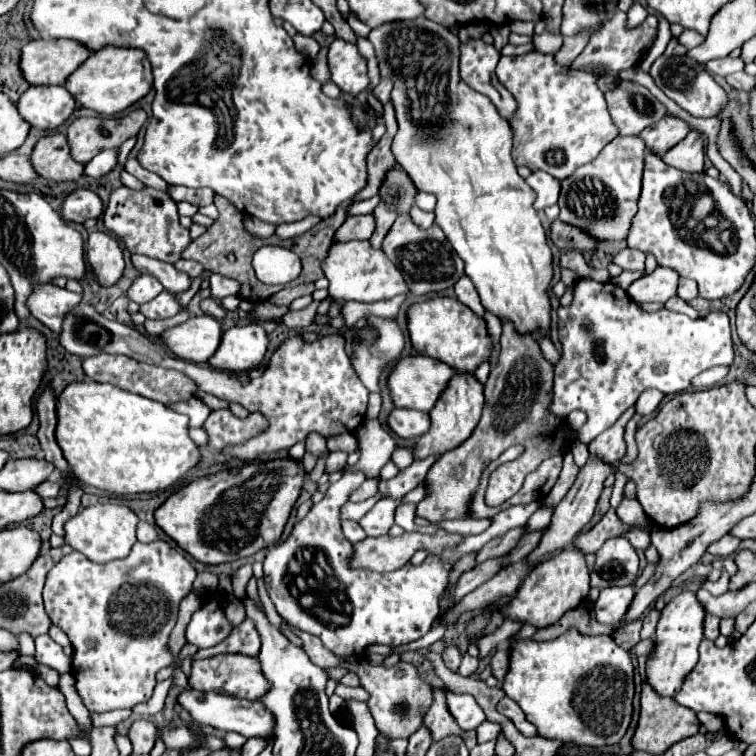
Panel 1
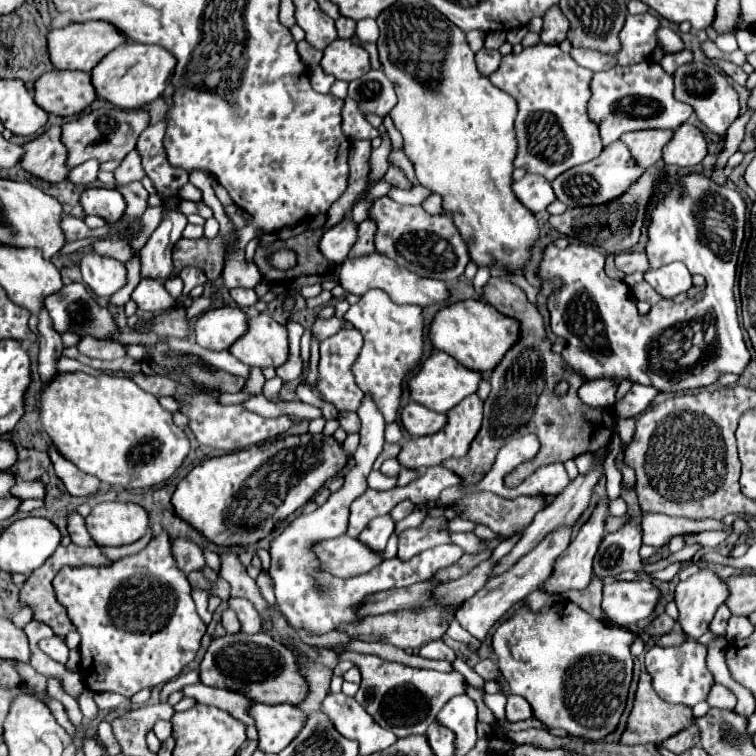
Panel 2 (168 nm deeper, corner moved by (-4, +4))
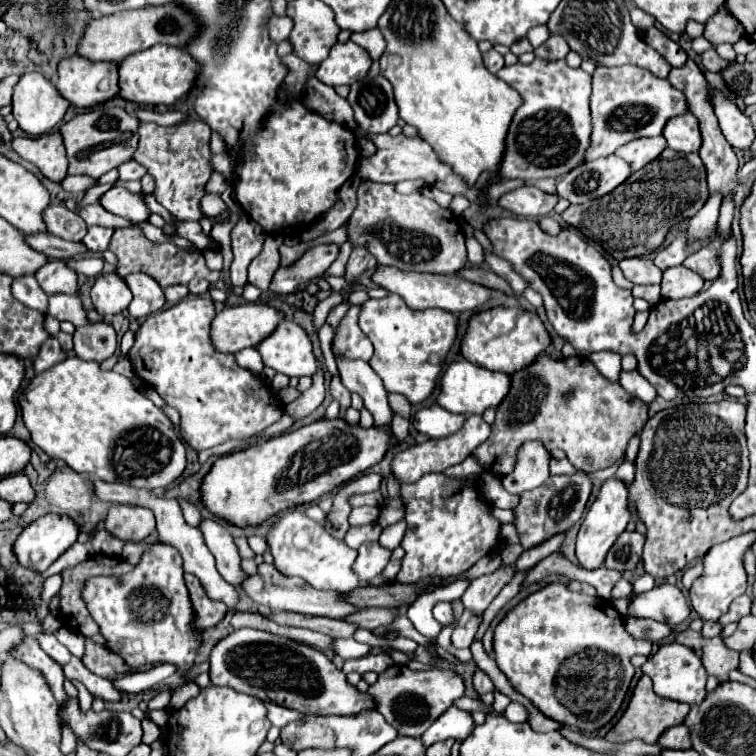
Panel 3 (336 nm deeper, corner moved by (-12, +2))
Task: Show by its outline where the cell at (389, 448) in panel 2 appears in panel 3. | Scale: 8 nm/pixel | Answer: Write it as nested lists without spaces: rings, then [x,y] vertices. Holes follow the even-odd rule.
[[[394,414],[392,430],[394,430],[396,442],[406,442],[406,438],[408,438],[408,420],[404,420],[404,418],[400,418],[400,416]]]

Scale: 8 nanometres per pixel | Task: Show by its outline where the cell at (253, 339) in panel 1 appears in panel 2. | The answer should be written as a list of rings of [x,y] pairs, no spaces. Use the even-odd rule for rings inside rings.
[[[266,314],[250,318],[250,330],[230,346],[230,352],[248,366],[278,368],[288,360],[288,332]]]

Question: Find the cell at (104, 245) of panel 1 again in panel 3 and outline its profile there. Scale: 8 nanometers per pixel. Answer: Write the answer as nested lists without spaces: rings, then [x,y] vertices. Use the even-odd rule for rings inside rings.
[[[116,272],[100,274],[90,290],[94,308],[104,314],[104,318],[112,318],[118,312],[124,312],[132,300],[132,292],[122,276]]]

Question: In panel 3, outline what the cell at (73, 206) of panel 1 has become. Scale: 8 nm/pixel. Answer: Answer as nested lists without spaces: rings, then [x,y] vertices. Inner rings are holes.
[[[114,186],[108,192],[104,192],[100,198],[100,204],[108,212],[132,222],[142,222],[142,220],[148,220],[150,216],[150,210],[146,208],[142,196],[136,196],[122,186]]]

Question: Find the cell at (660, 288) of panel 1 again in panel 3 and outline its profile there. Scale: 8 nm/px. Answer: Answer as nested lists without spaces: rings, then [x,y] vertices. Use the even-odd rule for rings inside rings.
[[[686,266],[666,268],[662,274],[662,298],[686,298],[702,290],[704,280]]]

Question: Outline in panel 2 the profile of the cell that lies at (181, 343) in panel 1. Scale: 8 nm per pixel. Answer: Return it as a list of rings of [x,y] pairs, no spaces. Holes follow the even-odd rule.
[[[222,306],[204,312],[194,324],[196,342],[208,350],[228,350],[248,332],[248,316],[240,306]]]

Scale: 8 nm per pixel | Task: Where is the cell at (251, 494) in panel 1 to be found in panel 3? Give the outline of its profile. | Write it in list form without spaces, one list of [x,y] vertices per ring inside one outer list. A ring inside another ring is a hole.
[[[338,418],[318,420],[310,426],[302,426],[282,436],[254,444],[246,450],[236,450],[232,454],[218,458],[200,484],[200,500],[216,518],[226,520],[238,528],[248,528],[248,526],[254,528],[260,526],[264,520],[276,516],[278,512],[310,504],[320,496],[332,492],[340,484],[366,472],[368,468],[372,468],[382,460],[382,456],[388,450],[388,442],[390,442],[390,434],[386,430],[376,430],[376,428],[364,430],[360,426],[348,426],[344,420]]]

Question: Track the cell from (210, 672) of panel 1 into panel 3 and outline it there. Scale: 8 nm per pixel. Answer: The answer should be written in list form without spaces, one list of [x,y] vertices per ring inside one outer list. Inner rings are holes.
[[[252,628],[234,630],[212,648],[210,680],[216,686],[230,686],[236,692],[256,696],[260,700],[272,700],[274,704],[304,714],[346,716],[374,706],[372,700],[368,700],[368,694],[358,692],[346,682],[344,672],[338,670],[324,652],[302,642]]]

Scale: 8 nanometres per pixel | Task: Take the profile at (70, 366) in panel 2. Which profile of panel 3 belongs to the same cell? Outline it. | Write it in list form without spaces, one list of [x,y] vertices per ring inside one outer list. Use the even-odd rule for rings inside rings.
[[[48,338],[42,348],[40,348],[40,354],[36,356],[34,360],[34,370],[36,372],[44,372],[46,368],[52,368],[56,362],[60,364],[62,360],[66,360],[66,354],[62,352],[60,344],[56,338]]]

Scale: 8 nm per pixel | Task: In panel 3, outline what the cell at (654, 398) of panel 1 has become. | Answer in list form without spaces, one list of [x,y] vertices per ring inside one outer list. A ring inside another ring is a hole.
[[[636,370],[634,372],[622,372],[620,374],[620,384],[630,396],[642,400],[646,406],[650,406],[658,396],[654,386],[648,380],[644,380],[644,376],[640,376]]]

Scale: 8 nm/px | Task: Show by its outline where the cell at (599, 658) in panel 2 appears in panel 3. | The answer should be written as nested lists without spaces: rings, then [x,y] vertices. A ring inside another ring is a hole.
[[[560,582],[548,584],[524,598],[494,630],[494,660],[508,676],[510,684],[542,714],[586,734],[600,730],[616,716],[636,672],[630,658],[634,654],[650,654],[650,650],[650,640],[638,640],[626,632],[622,614],[608,600],[570,592],[566,590],[566,584]]]

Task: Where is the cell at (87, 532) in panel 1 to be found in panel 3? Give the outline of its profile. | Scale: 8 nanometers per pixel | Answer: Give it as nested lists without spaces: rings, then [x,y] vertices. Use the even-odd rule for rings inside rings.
[[[114,504],[104,520],[104,530],[122,542],[138,542],[156,532],[156,522],[150,508]]]

